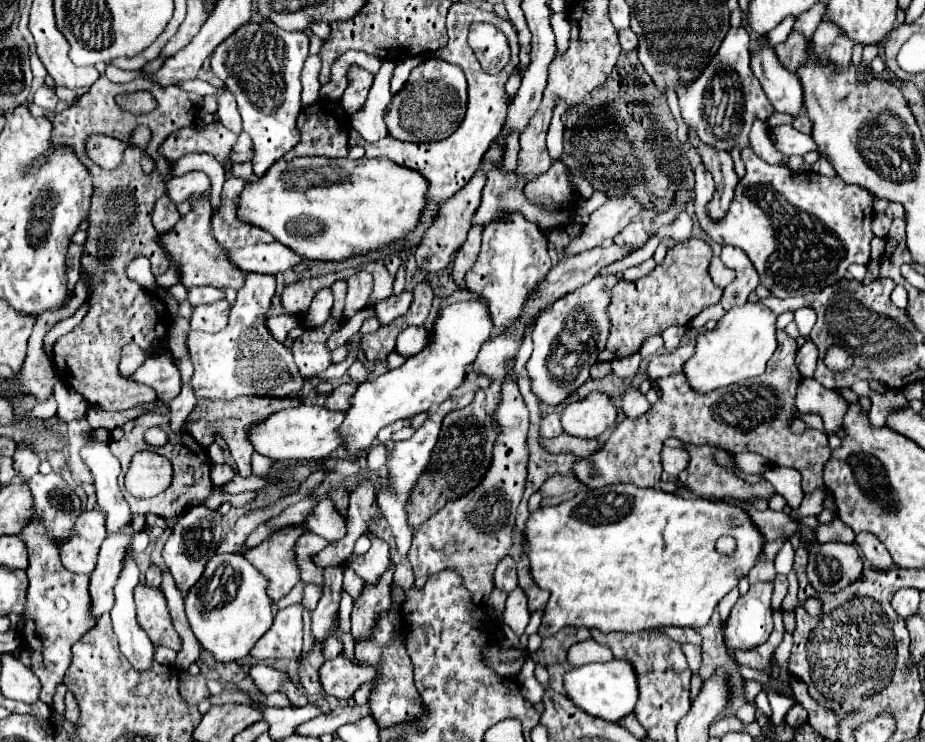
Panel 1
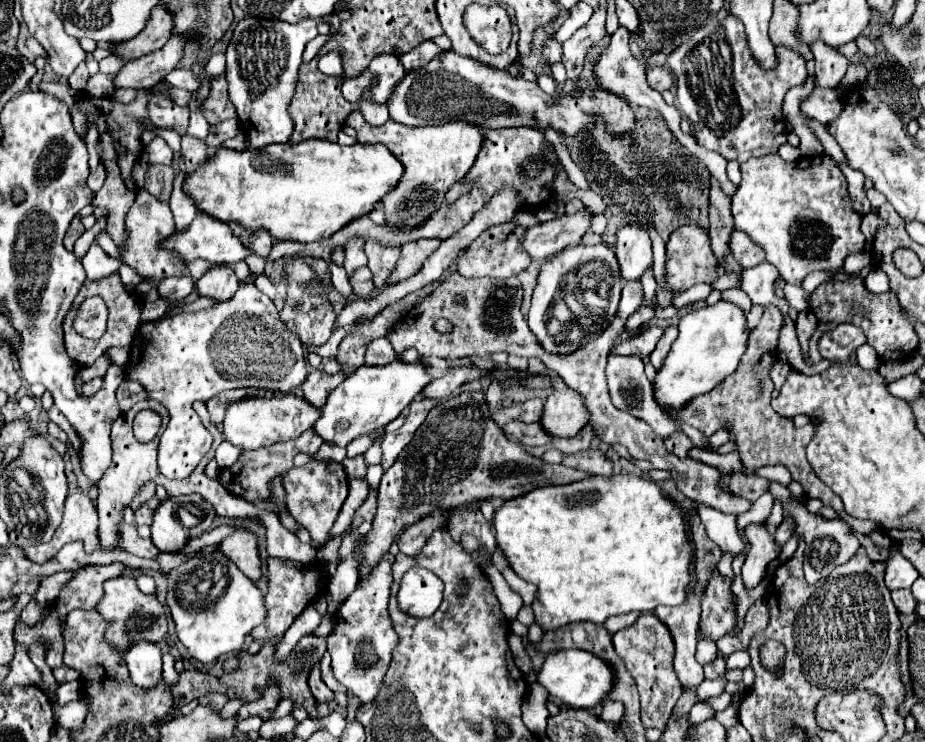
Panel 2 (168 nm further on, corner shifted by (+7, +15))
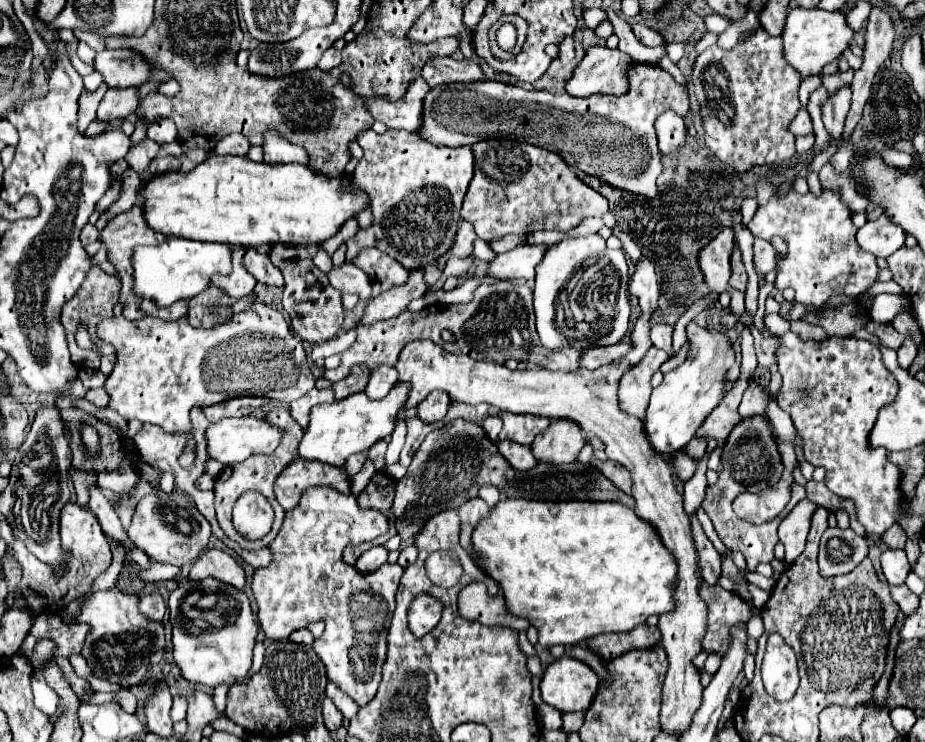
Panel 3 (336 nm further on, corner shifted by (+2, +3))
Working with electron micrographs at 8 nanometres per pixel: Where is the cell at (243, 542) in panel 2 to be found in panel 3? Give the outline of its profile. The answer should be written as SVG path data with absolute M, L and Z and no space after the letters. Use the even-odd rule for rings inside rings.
M217 548L205 550L189 570L189 580L205 580L205 578L215 578L239 590L245 586L245 572L239 566L239 562L227 552Z

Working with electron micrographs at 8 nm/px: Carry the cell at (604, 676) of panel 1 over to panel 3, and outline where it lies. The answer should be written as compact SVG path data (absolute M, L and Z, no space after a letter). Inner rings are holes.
M569 656L551 662L541 678L543 702L559 712L587 710L597 688L597 674L585 662Z

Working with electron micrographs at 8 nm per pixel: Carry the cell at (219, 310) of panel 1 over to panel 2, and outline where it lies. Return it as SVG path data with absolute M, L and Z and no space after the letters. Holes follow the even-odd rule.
M214 266L210 268L198 282L196 292L200 298L210 298L218 304L230 300L234 292L238 290L238 278L236 274L226 266Z

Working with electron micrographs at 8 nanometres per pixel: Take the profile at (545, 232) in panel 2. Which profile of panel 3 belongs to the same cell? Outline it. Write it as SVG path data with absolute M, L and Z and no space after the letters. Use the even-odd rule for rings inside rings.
M519 244L517 248L495 256L485 276L497 278L497 280L515 280L515 278L533 280L535 266L541 262L541 256L545 254L545 250L547 250L545 246Z

